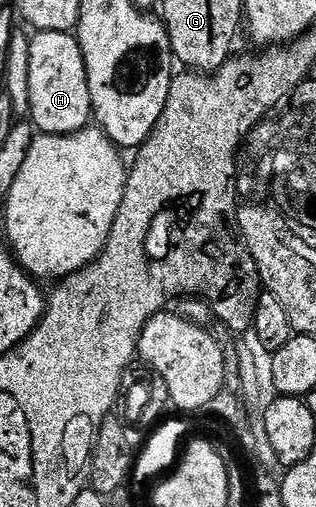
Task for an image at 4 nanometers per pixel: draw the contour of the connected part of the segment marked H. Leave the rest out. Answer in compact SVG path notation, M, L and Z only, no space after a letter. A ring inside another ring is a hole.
M39 30L29 45L29 120L41 134L76 133L91 120L92 100L81 47L72 33Z

